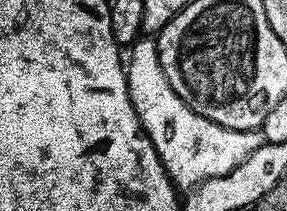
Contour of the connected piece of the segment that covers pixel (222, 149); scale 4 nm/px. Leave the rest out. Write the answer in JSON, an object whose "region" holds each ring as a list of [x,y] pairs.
{"region":[[[143,36],[130,47],[125,62],[127,91],[143,130],[149,136],[165,172],[180,191],[190,192],[205,180],[233,172],[250,154],[265,144],[262,129],[225,128],[189,108],[165,76],[159,59],[159,44],[154,37]]]}

